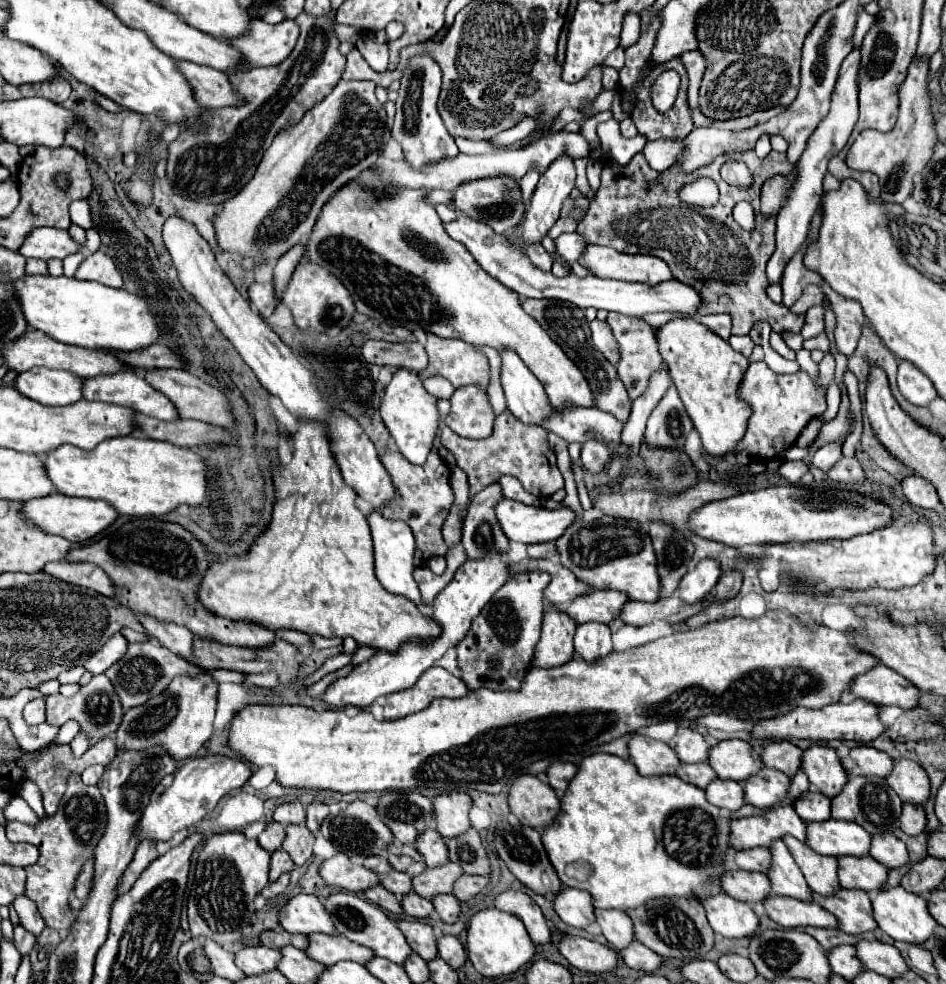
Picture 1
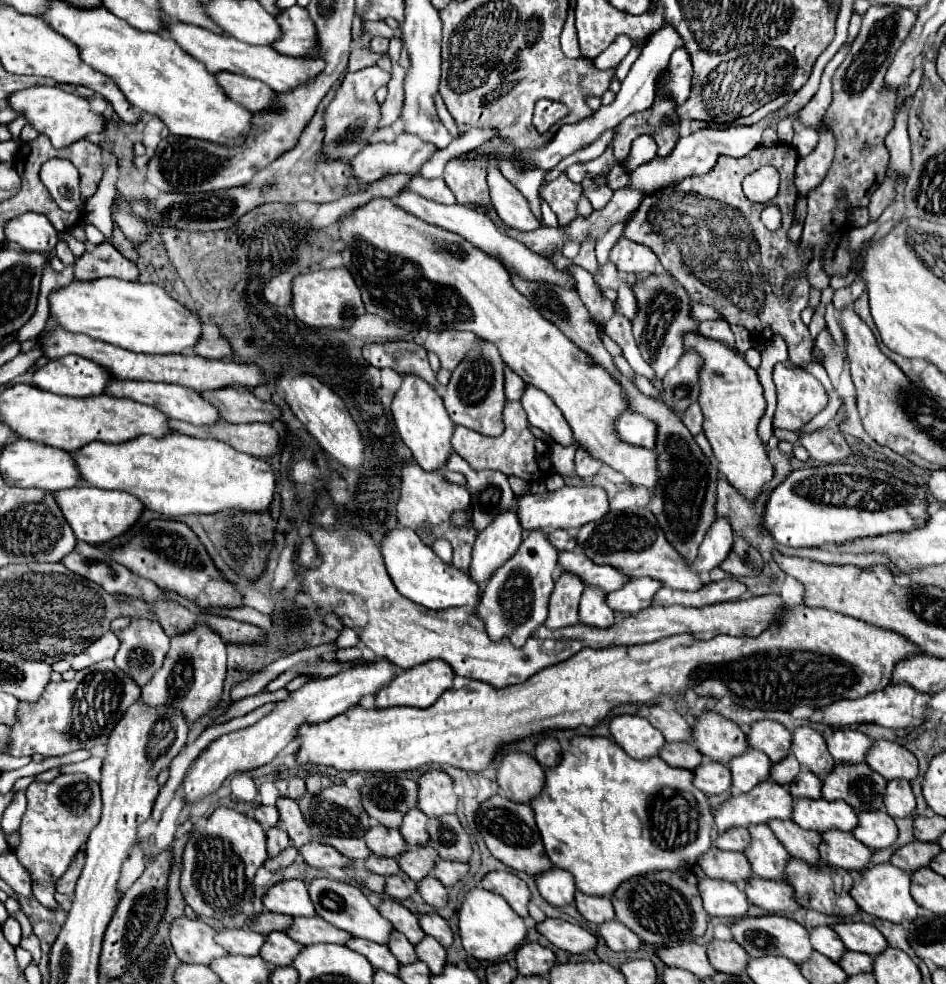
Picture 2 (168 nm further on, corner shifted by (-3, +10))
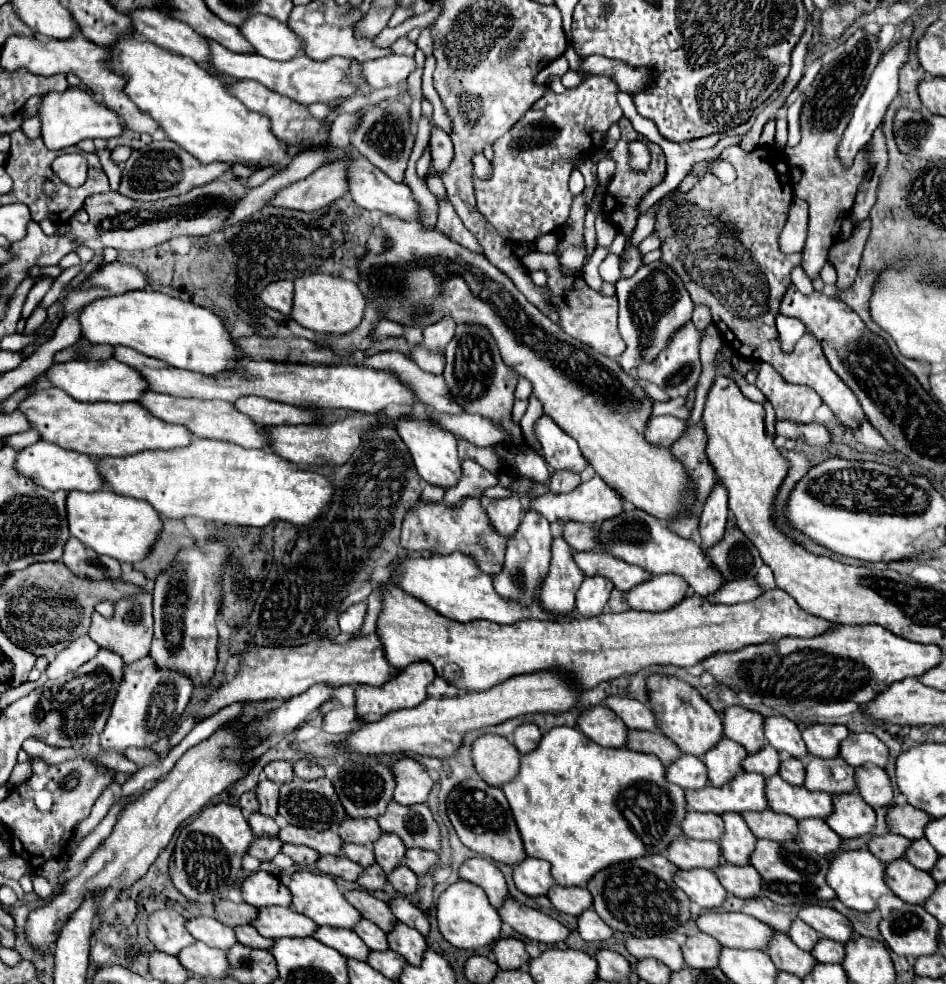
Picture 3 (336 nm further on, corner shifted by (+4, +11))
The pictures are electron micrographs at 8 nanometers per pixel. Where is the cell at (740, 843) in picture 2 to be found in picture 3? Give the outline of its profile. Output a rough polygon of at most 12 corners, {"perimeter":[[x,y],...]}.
{"perimeter":[[688,810],[682,834],[694,840],[718,840],[722,818]]}

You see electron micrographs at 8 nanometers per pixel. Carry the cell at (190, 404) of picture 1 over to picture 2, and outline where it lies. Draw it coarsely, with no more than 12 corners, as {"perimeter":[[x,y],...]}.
{"perimeter":[[215,389],[201,393],[229,423],[279,419],[273,403],[249,391]]}

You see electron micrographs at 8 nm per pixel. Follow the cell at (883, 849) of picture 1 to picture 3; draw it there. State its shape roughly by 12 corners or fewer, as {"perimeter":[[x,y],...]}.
{"perimeter":[[834,796],[826,822],[840,838],[872,832],[876,814],[862,796]]}

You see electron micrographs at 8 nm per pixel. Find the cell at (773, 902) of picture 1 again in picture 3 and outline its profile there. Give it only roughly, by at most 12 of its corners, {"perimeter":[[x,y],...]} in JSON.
{"perimeter":[[718,864],[714,870],[726,892],[760,896],[760,874],[750,866]]}

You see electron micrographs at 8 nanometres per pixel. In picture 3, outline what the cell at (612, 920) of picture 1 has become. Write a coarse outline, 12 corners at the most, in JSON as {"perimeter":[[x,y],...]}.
{"perimeter":[[554,884],[546,896],[556,910],[578,916],[592,906],[586,888]]}

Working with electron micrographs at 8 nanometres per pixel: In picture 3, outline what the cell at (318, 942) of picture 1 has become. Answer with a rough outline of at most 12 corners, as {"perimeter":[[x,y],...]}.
{"perimeter":[[260,908],[252,926],[266,938],[312,936],[316,924],[290,908]]}

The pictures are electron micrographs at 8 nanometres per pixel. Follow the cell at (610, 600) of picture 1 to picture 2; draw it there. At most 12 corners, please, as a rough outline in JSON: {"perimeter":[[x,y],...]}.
{"perimeter":[[629,579],[607,593],[613,611],[637,613],[651,605],[661,583]]}

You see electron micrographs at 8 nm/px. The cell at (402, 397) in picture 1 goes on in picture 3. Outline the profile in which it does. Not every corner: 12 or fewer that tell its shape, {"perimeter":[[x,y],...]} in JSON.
{"perimeter":[[420,418],[396,422],[420,478],[452,488],[462,476],[458,440]]}

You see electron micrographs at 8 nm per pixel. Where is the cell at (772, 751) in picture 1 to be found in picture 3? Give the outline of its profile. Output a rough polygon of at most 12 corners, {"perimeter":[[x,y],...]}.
{"perimeter":[[728,706],[724,736],[748,754],[766,744],[758,712]]}

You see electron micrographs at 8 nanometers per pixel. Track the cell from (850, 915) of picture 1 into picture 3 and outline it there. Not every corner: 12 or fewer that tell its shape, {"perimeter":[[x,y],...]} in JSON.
{"perimeter":[[758,840],[750,866],[774,904],[836,898],[828,860]]}

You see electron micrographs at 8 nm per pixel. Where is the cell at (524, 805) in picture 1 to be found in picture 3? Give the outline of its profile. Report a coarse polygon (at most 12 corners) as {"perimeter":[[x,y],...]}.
{"perimeter":[[498,734],[472,742],[482,780],[502,786],[518,774],[520,752]]}

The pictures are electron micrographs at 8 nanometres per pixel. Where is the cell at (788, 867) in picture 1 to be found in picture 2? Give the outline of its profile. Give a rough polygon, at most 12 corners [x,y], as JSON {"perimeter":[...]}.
{"perimeter":[[767,825],[749,827],[753,873],[785,881],[787,849]]}

